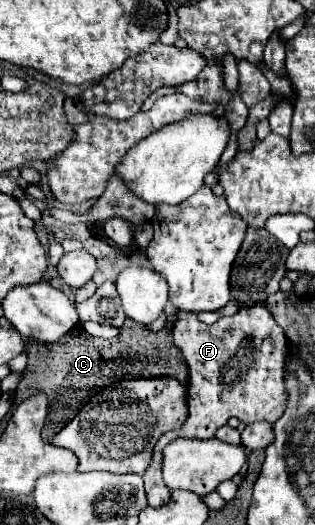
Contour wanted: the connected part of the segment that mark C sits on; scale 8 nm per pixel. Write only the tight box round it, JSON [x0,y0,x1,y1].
[27,326,187,474]

